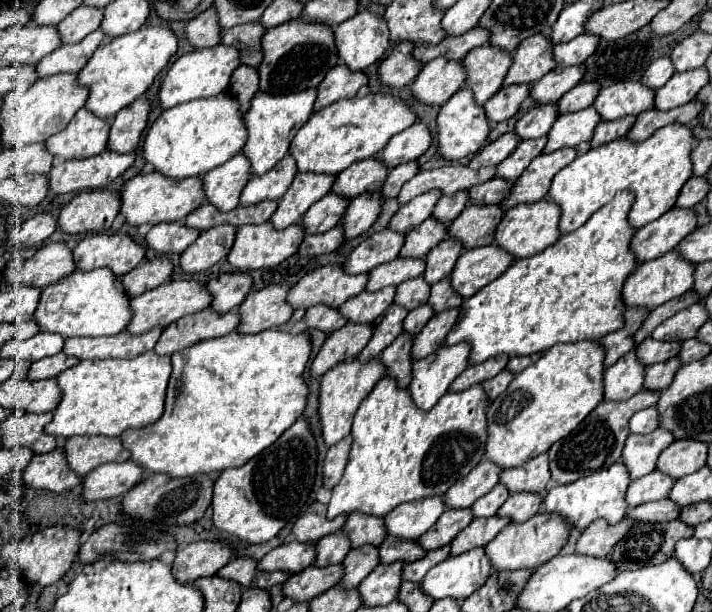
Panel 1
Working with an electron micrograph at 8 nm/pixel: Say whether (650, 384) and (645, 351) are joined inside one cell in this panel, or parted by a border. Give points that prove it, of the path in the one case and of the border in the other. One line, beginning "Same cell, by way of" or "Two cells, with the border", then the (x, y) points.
Two cells, with the border (645, 366), (653, 365), (654, 363), (661, 363), (667, 361), (668, 359), (671, 359), (672, 357), (677, 356)

